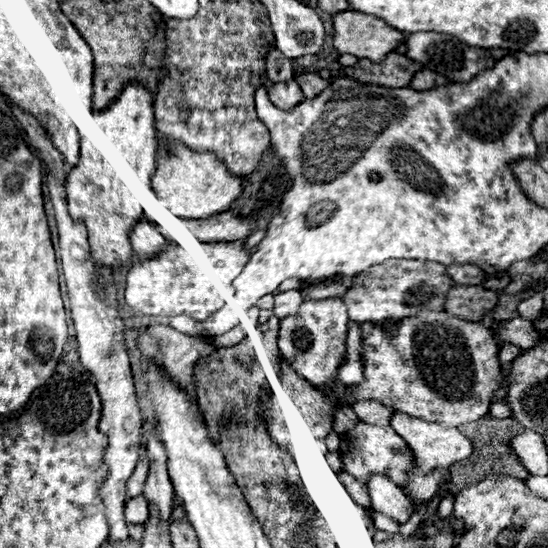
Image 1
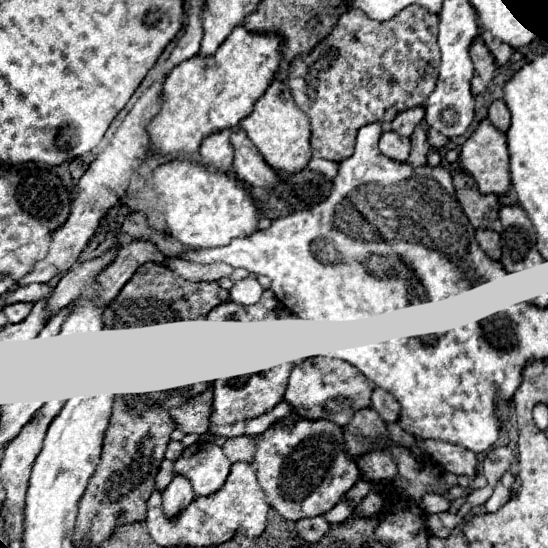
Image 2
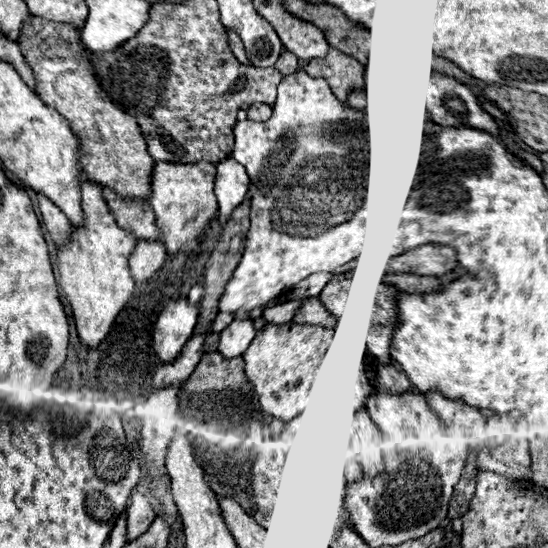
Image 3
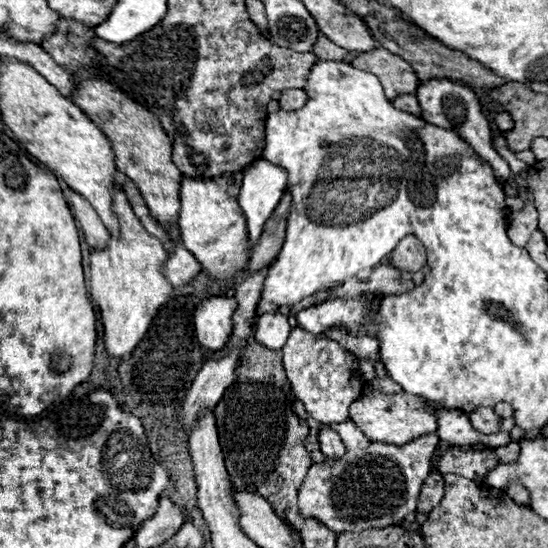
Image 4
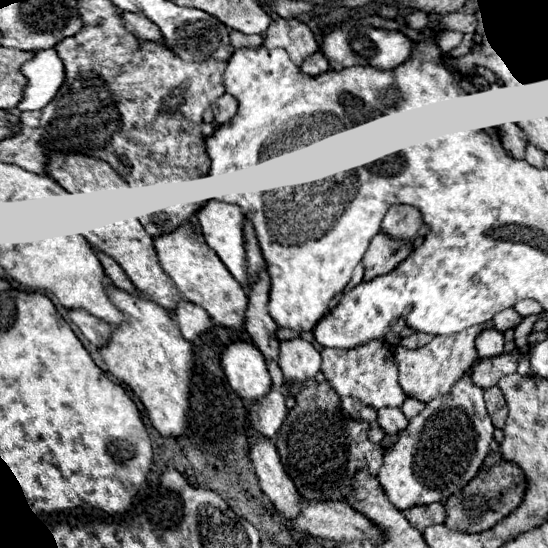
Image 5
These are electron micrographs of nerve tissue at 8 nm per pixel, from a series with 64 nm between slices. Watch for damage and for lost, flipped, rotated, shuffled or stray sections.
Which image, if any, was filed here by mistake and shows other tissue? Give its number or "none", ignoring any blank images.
none

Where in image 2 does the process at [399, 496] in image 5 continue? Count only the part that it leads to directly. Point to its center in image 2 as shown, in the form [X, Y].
[239, 506]

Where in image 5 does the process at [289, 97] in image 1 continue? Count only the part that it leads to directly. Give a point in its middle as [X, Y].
[225, 108]

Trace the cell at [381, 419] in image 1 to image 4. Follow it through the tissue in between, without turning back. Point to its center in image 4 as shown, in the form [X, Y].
[380, 384]

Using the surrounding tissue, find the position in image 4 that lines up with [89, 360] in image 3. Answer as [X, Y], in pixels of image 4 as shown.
[118, 362]

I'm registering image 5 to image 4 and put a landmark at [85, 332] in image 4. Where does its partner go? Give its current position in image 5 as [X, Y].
[123, 413]

